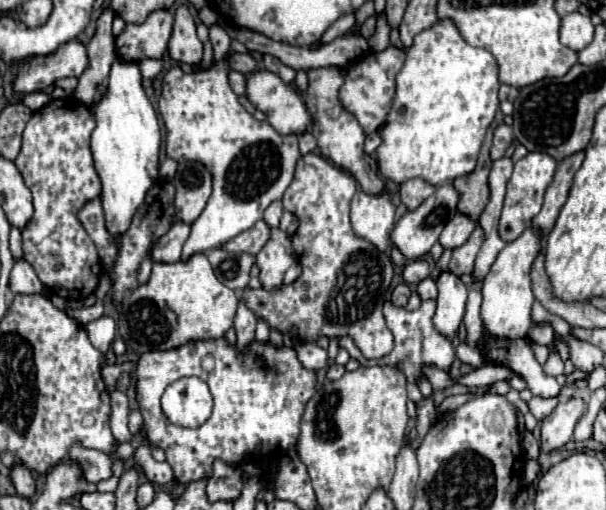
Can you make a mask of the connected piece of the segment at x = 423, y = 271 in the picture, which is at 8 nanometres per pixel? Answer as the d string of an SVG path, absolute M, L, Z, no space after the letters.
M417 259L417 261L409 261L405 267L403 267L403 279L407 285L417 285L419 281L427 279L431 275L431 269L429 269L429 263L425 259Z

